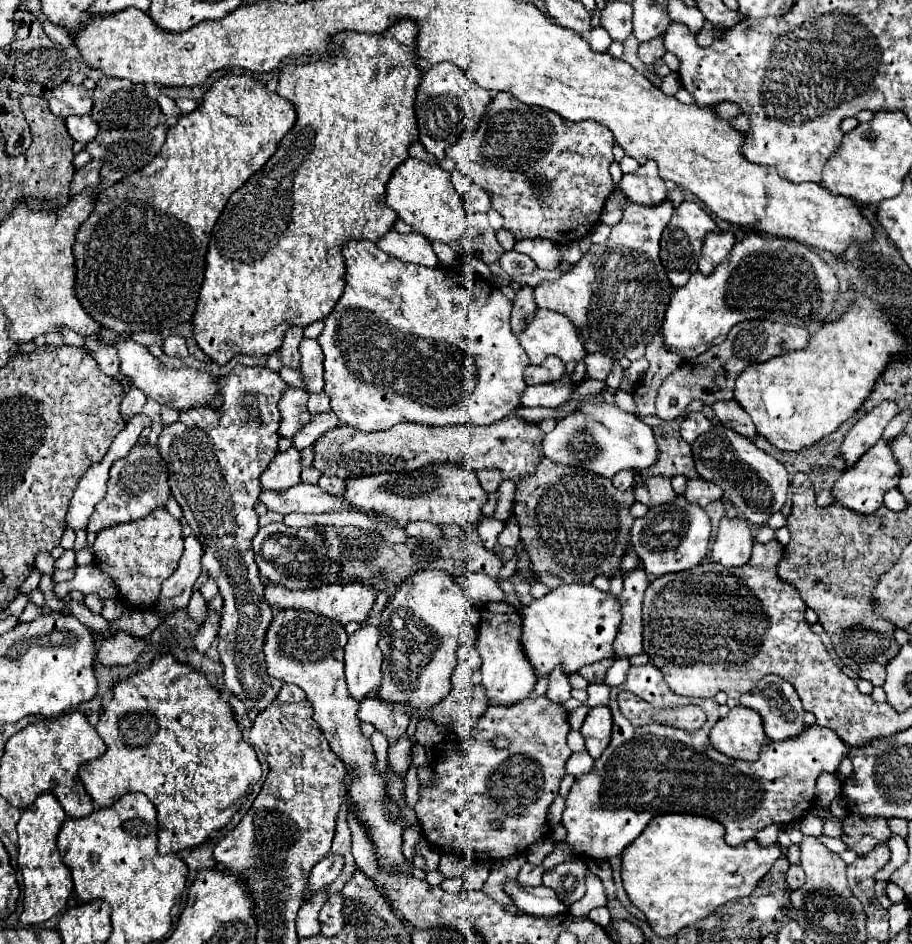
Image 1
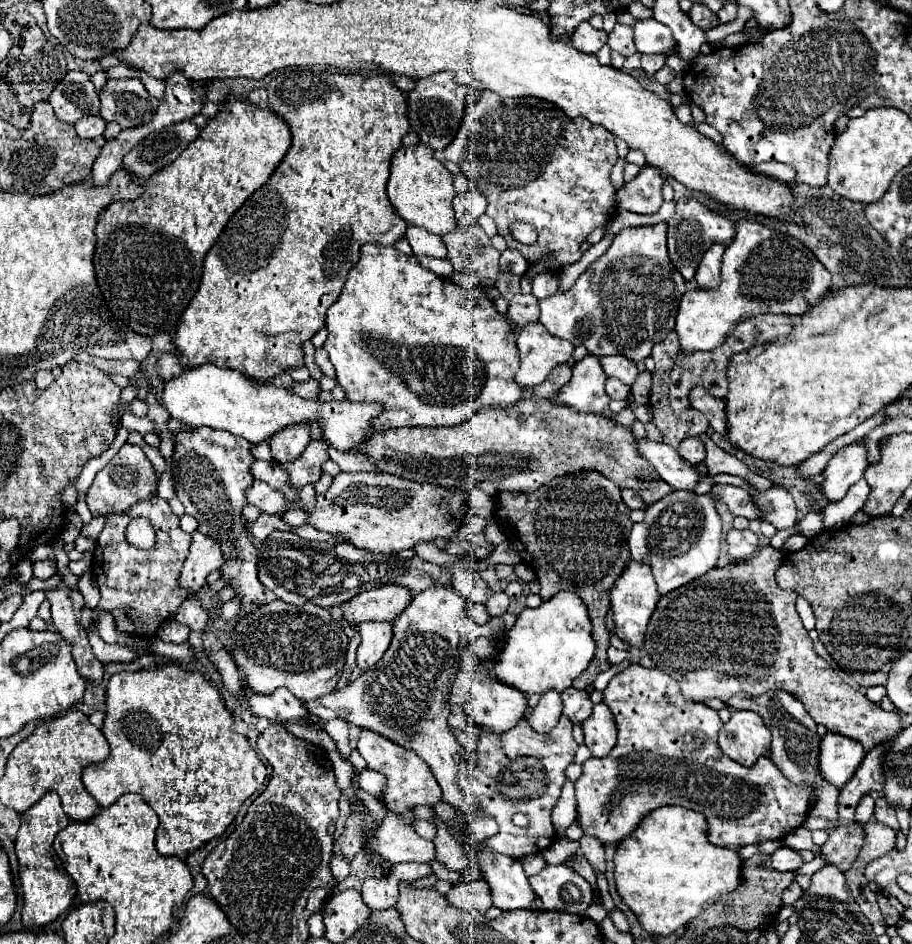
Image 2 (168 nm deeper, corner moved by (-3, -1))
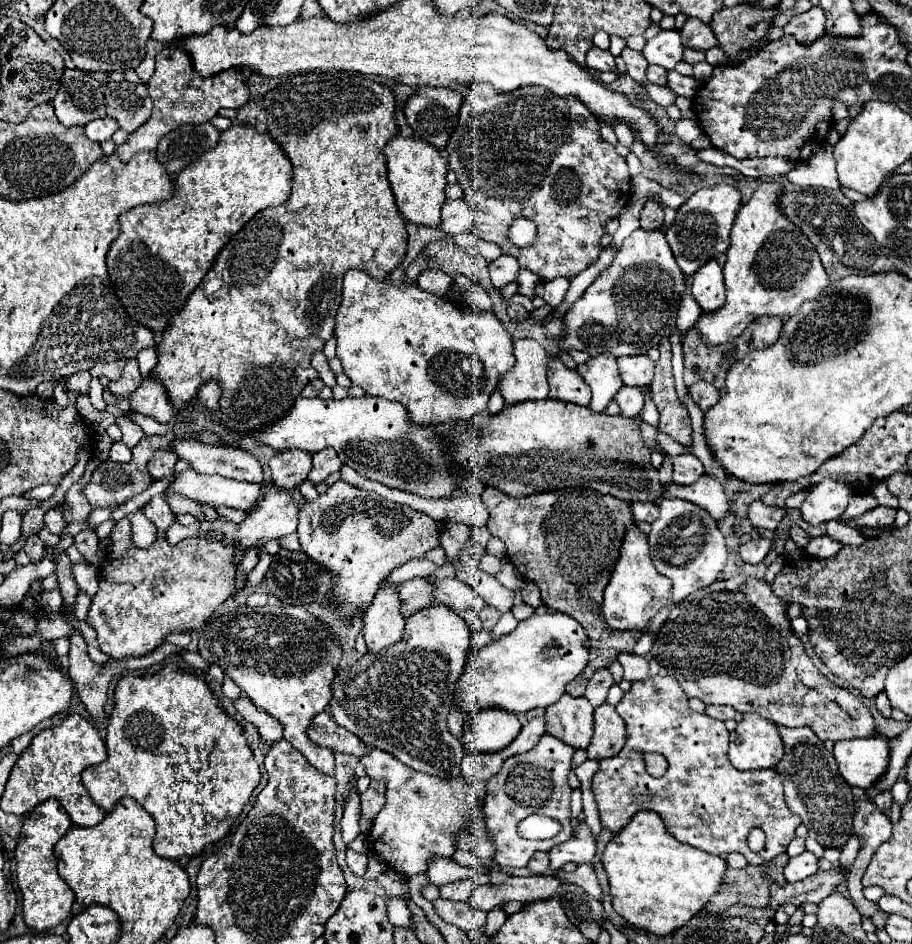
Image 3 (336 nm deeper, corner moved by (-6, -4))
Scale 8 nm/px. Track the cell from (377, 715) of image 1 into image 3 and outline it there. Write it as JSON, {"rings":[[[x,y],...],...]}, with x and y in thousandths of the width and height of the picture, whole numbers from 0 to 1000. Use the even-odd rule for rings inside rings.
{"rings":[[[408,793],[397,808],[401,810],[404,823],[423,827],[423,853],[412,863],[401,889],[408,904],[423,912],[428,921],[445,929],[467,925],[476,908],[493,910],[500,901],[502,885],[515,885],[511,882],[515,861],[529,861],[531,832],[513,832],[504,823],[502,827],[485,827],[476,821],[458,819],[414,793]]]}

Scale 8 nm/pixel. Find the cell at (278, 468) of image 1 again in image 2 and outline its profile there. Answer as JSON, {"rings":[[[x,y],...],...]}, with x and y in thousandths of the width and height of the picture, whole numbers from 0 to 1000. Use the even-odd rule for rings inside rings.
{"rings":[[[341,466],[332,481],[323,489],[310,489],[310,498],[317,504],[317,515],[330,517],[334,513],[343,513],[352,504],[352,492],[359,487],[359,468]]]}

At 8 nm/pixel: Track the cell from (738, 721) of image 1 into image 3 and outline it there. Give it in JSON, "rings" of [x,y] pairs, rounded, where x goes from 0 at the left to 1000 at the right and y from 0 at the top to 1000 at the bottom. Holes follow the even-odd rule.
{"rings":[[[816,755],[816,762],[800,776],[798,802],[811,817],[851,813],[860,789],[853,768],[829,755]]]}

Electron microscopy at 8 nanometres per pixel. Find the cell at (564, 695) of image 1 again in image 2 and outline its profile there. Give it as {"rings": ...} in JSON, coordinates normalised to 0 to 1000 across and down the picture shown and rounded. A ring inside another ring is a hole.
{"rings":[[[600,731],[600,735],[593,737],[591,746],[580,756],[578,763],[582,771],[587,771],[589,775],[602,775],[604,771],[609,771],[611,763],[615,761],[615,754],[617,754],[615,735],[611,731]]]}

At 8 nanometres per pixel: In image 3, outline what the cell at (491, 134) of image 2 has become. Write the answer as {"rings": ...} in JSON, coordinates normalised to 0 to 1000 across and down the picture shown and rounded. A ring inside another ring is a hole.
{"rings":[[[518,88],[513,101],[509,101],[509,105],[507,105],[504,126],[502,126],[502,132],[500,132],[493,149],[491,149],[491,175],[502,188],[502,194],[509,202],[511,215],[520,221],[520,243],[524,245],[524,253],[544,257],[550,264],[550,270],[559,270],[559,272],[568,274],[570,285],[579,285],[579,287],[588,289],[594,298],[605,298],[610,293],[629,296],[636,287],[647,283],[658,270],[658,264],[660,264],[658,262],[658,251],[662,249],[662,238],[669,232],[678,230],[680,224],[691,213],[691,183],[689,183],[686,171],[684,171],[684,166],[680,166],[675,162],[673,154],[664,151],[660,147],[658,130],[654,128],[654,124],[647,122],[643,111],[638,111],[638,107],[634,107],[632,103],[612,103],[612,101],[603,99],[601,94],[594,94],[592,90],[575,90],[572,94],[564,94],[564,99],[546,99],[537,88]],[[568,230],[581,232],[588,238],[588,253],[579,262],[566,262],[557,253],[557,243],[559,243],[561,234],[568,232]]]}

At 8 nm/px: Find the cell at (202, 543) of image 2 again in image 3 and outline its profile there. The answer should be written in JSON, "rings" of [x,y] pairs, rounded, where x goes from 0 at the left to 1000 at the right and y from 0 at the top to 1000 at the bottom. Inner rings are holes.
{"rings":[[[292,520],[292,526],[285,531],[283,539],[279,539],[265,554],[252,554],[248,550],[239,552],[215,552],[213,556],[202,557],[197,554],[189,554],[182,563],[182,571],[185,576],[193,577],[203,570],[226,569],[226,571],[239,571],[248,577],[263,577],[265,582],[281,579],[283,573],[294,573],[303,569],[311,569],[318,565],[325,565],[327,558],[327,543],[329,543],[331,533],[322,531],[322,526],[316,520]]]}

